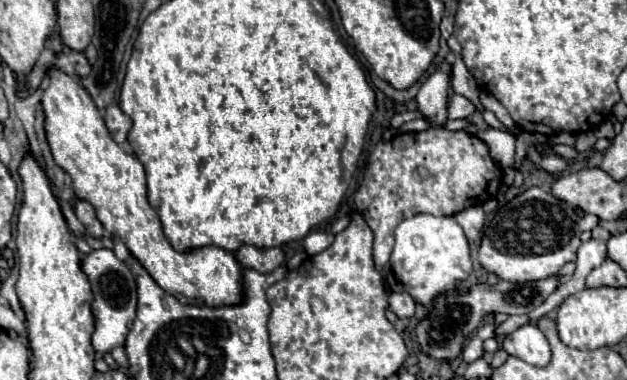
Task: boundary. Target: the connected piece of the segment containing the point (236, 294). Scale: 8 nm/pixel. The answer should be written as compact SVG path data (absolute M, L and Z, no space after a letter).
M50 67L48 69L48 87L44 89L42 95L42 109L44 109L44 131L46 139L52 151L52 157L58 167L62 167L70 179L72 179L72 189L78 199L90 201L96 209L96 215L104 229L116 237L120 237L130 253L142 263L142 267L152 275L152 279L168 293L176 295L180 301L186 301L190 305L208 305L208 307L220 307L220 305L236 305L242 301L242 267L234 259L230 251L224 251L220 247L200 247L192 251L176 251L168 239L162 233L162 225L158 219L158 213L150 207L146 201L146 177L144 177L144 167L142 163L134 157L124 153L114 139L110 137L104 119L100 117L94 101L90 99L88 91L78 83L76 77Z

